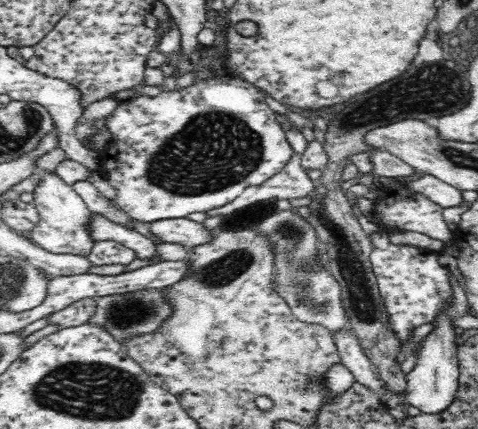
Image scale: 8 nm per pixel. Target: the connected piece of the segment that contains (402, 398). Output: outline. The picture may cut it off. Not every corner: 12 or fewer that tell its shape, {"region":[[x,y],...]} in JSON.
{"region":[[447,298],[420,343],[402,393],[377,403],[440,413],[459,383],[458,344]]}

